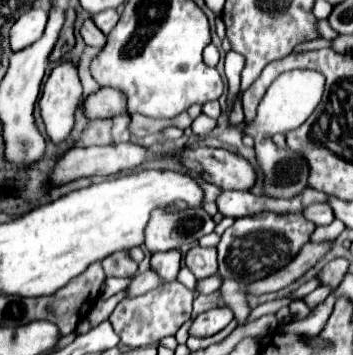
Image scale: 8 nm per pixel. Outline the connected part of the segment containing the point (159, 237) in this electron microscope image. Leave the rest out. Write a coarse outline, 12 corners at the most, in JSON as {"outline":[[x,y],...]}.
{"outline":[[185,202],[153,210],[149,252],[193,246],[215,230],[213,216]]}

